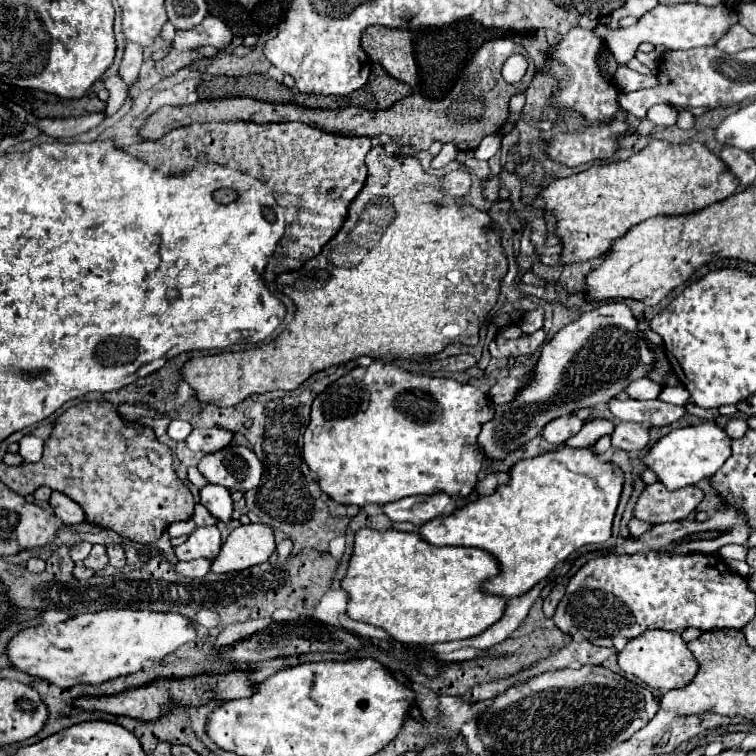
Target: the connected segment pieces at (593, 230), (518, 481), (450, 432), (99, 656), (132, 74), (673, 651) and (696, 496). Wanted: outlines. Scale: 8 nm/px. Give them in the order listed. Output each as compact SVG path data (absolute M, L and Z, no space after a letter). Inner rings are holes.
M652 139L652 143L636 153L634 157L618 163L604 163L604 165L592 165L590 169L556 179L556 183L550 183L544 187L536 201L534 207L546 209L546 211L556 211L558 217L558 235L564 243L562 251L562 263L576 263L576 261L588 261L594 257L602 257L608 253L620 237L624 237L630 227L656 217L656 215L686 215L692 211L700 211L716 201L728 199L736 193L740 181L730 173L726 163L714 155L706 145L702 143L684 143L684 145L672 145L668 141L658 141Z
M592 447L584 449L556 449L532 459L520 459L510 469L510 481L498 485L494 495L482 497L450 515L440 515L420 527L420 535L434 545L464 545L490 551L500 563L500 575L488 579L484 589L500 597L520 597L534 585L548 579L548 575L564 563L572 553L584 545L606 543L612 537L612 521L624 487L624 471L614 463L600 461Z
M374 361L370 367L354 367L314 399L312 421L304 433L302 457L318 475L320 489L344 505L384 505L410 495L434 493L466 497L474 491L484 463L478 435L482 425L492 421L494 415L496 407L492 399L468 383L414 375L392 363Z
M106 609L98 613L76 615L56 625L36 625L20 631L8 645L12 665L28 675L44 677L58 687L76 683L104 683L108 679L136 673L146 661L160 663L178 647L196 641L194 627L180 613Z
M126 43L126 51L124 51L124 59L120 63L118 75L124 79L128 90L138 81L140 67L142 67L142 53L144 53L142 47L136 47L134 43Z
M646 631L644 635L630 639L626 649L618 653L618 665L622 671L636 675L640 681L644 681L648 687L670 691L684 687L696 677L698 661L694 653L688 649L688 643L680 637L676 631Z
M662 483L648 485L638 497L634 515L648 523L670 523L686 519L704 499L704 491L688 485L676 491L666 489Z

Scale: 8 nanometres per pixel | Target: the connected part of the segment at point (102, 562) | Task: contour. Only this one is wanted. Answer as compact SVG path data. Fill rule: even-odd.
M94 545L90 555L84 559L84 565L94 569L94 571L100 571L102 567L106 567L108 563L108 555L106 555L106 547L104 545Z

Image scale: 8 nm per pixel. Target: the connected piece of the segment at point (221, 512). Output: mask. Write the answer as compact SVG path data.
M204 485L200 491L200 503L220 521L230 521L232 515L232 499L230 499L230 491L220 487L220 485Z

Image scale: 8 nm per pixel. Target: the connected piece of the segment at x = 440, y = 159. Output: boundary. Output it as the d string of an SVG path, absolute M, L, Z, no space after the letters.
M444 145L444 147L442 147L442 151L432 159L432 165L434 165L436 169L440 169L440 167L448 165L450 161L454 161L454 159L456 159L458 151L460 151L460 149L458 149L456 145Z

